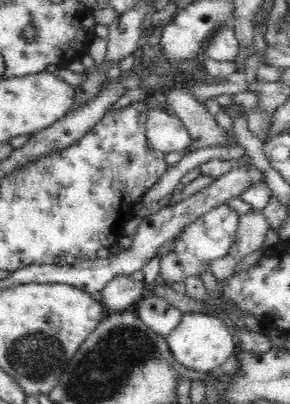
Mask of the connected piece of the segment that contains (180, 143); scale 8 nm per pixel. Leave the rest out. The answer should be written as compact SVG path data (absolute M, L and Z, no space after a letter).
M148 109L146 122L146 138L152 148L165 153L178 152L178 154L188 155L192 140L190 132L186 129L184 123L176 115L170 115L163 109Z

